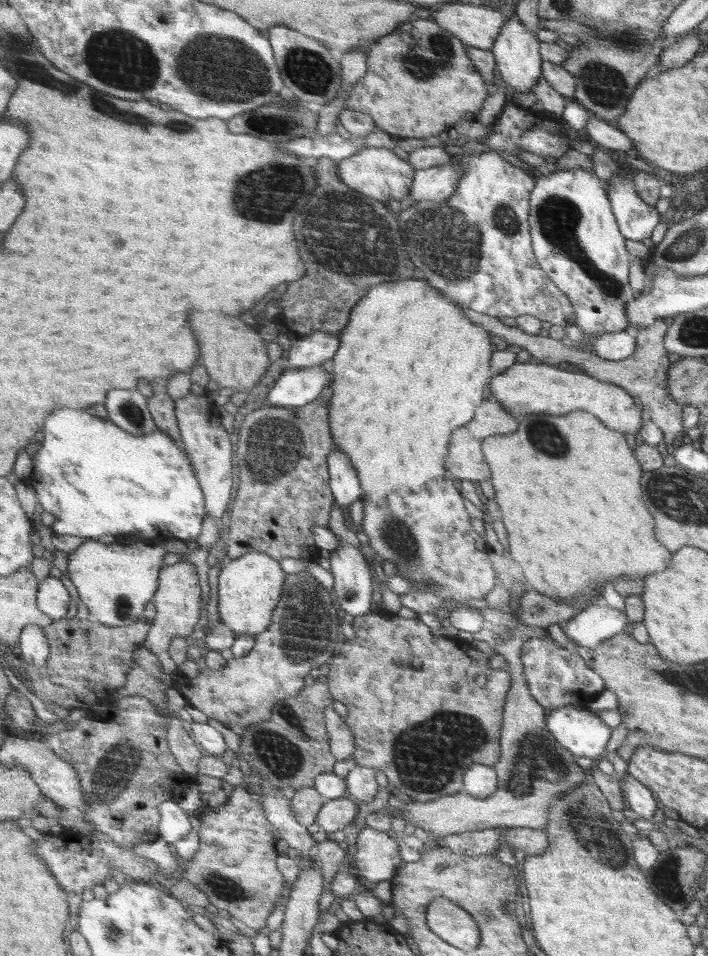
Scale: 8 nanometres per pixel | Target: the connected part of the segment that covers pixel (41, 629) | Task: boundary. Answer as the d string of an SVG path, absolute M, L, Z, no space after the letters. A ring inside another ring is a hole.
M32 624L24 629L18 659L23 659L38 669L46 667L51 656L51 646L44 626Z

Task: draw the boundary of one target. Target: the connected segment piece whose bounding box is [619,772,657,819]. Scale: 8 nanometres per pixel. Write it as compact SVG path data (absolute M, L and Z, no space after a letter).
M628 772L619 783L622 794L630 804L630 814L643 819L652 818L657 809L653 792Z

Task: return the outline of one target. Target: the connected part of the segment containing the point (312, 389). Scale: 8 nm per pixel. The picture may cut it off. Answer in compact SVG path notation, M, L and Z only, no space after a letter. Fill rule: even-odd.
M322 365L283 368L275 386L268 392L268 404L274 407L309 404L319 398L326 382L328 371Z

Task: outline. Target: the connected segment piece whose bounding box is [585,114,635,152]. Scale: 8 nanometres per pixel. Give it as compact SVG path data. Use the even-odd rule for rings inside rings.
M590 114L585 125L593 143L614 150L635 151L632 139L622 132L616 124Z

